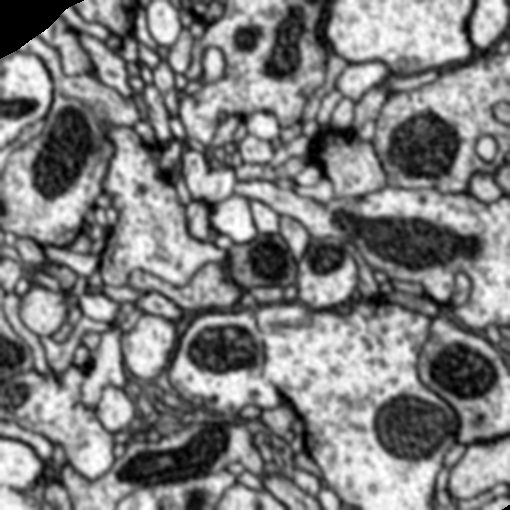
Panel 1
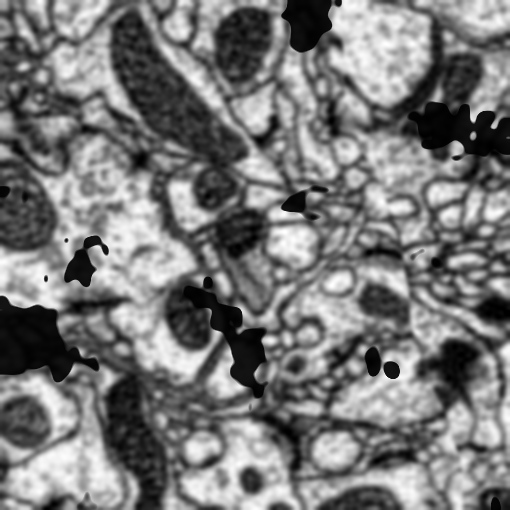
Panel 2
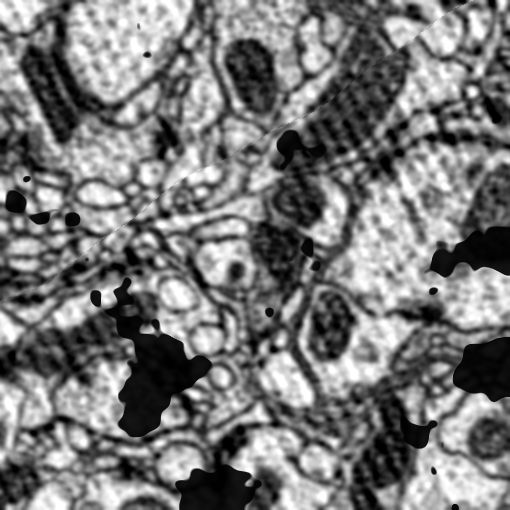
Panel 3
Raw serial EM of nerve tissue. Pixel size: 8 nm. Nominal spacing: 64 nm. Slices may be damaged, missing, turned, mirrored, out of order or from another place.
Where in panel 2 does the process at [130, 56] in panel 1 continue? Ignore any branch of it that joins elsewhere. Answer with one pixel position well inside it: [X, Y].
[501, 242]

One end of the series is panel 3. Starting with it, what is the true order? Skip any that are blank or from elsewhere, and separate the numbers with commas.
3, 2, 1

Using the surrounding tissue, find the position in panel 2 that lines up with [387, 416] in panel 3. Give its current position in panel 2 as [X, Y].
[130, 405]

